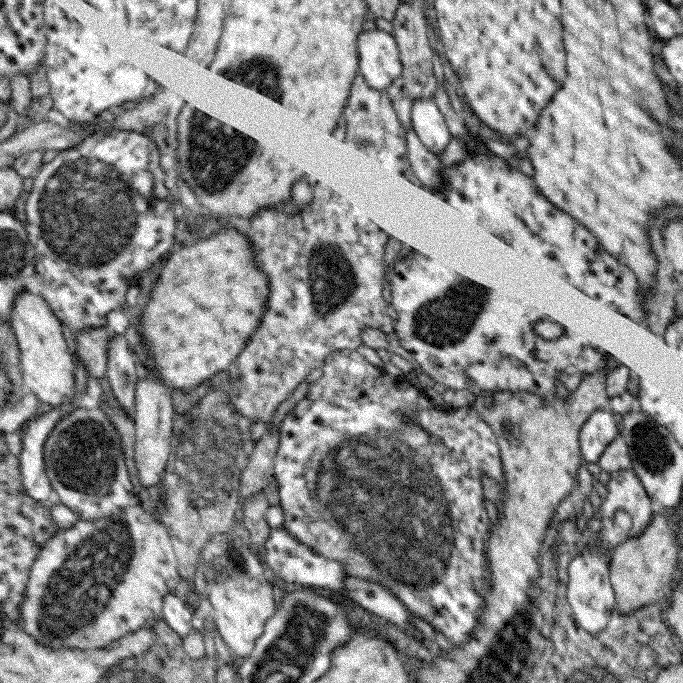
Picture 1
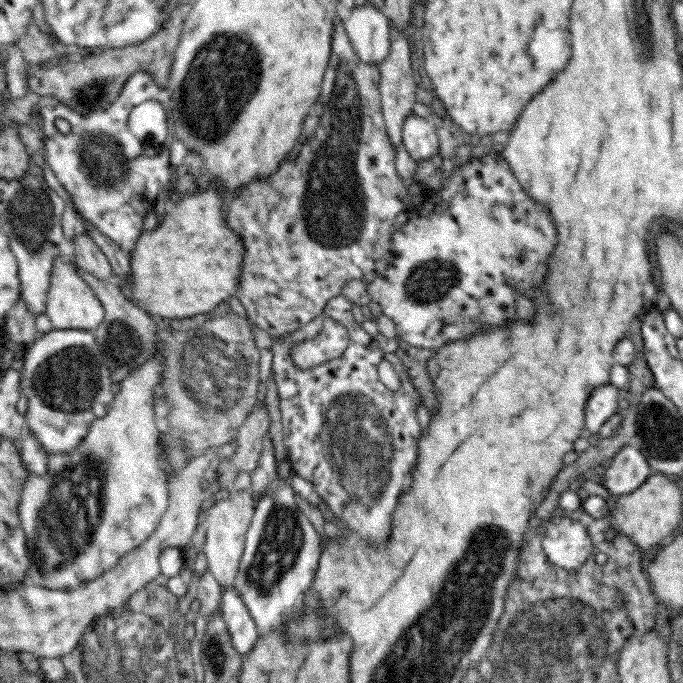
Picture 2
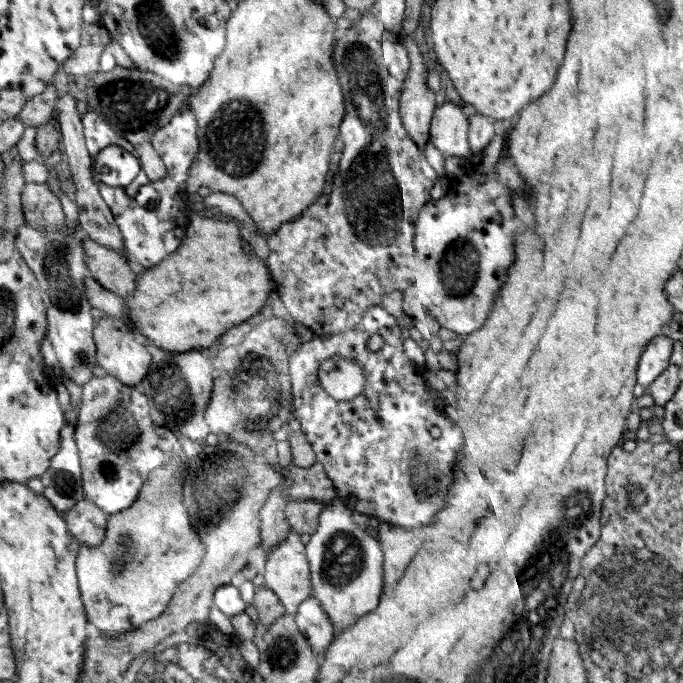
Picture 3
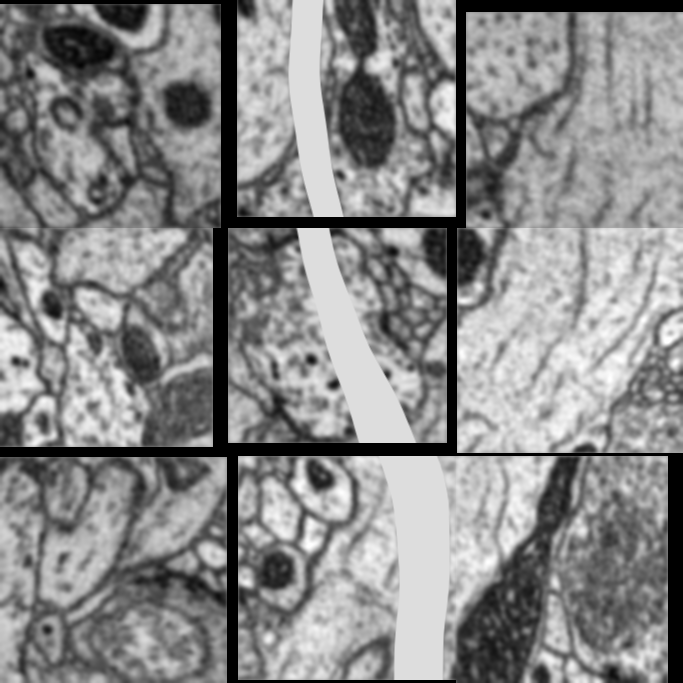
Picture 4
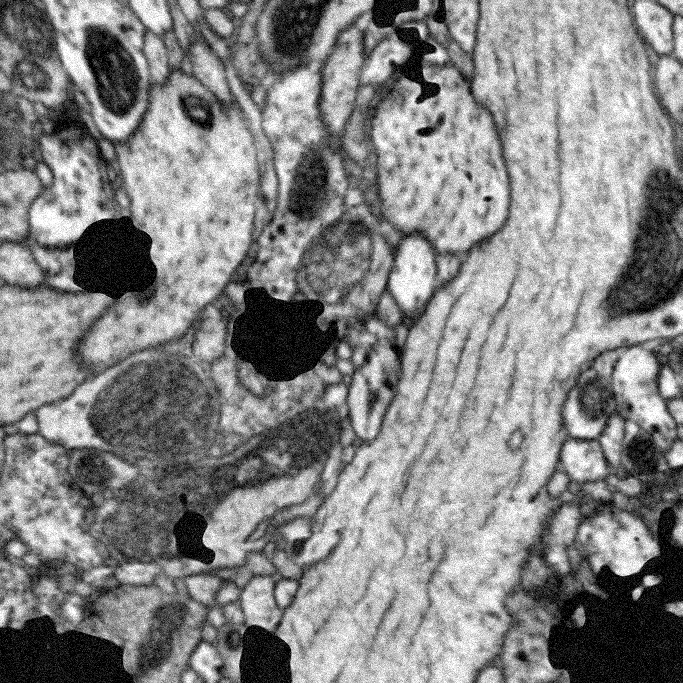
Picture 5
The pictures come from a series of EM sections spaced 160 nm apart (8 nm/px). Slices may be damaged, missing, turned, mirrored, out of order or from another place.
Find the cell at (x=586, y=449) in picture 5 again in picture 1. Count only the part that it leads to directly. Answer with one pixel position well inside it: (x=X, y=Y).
(x=600, y=428)

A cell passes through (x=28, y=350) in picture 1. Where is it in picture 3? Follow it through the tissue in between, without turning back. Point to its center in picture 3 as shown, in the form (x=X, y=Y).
(x=124, y=356)

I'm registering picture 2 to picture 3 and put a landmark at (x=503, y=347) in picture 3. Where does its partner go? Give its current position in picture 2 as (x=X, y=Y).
(x=448, y=365)

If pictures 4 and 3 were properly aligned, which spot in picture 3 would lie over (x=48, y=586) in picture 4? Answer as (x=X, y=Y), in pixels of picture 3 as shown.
(x=103, y=639)

